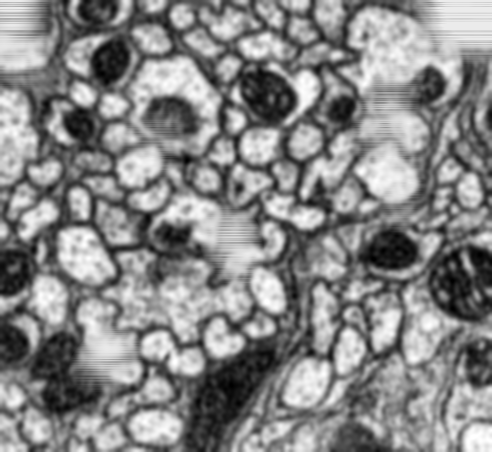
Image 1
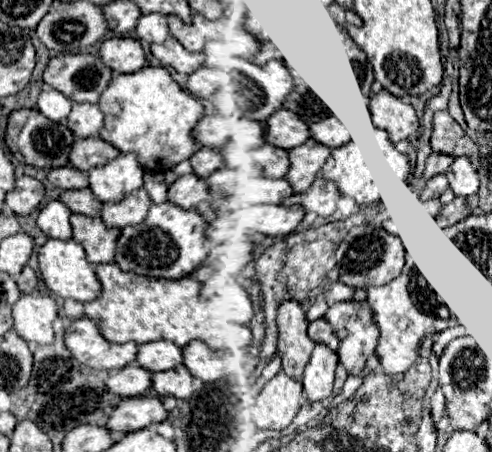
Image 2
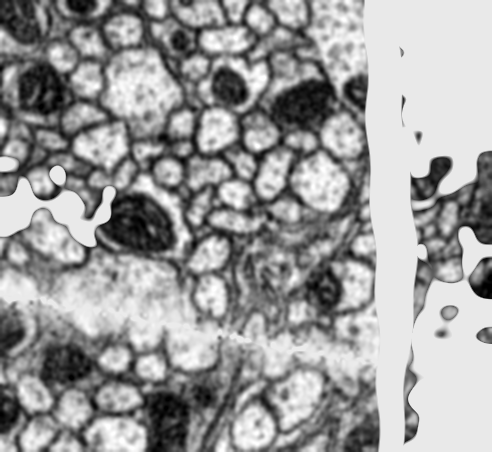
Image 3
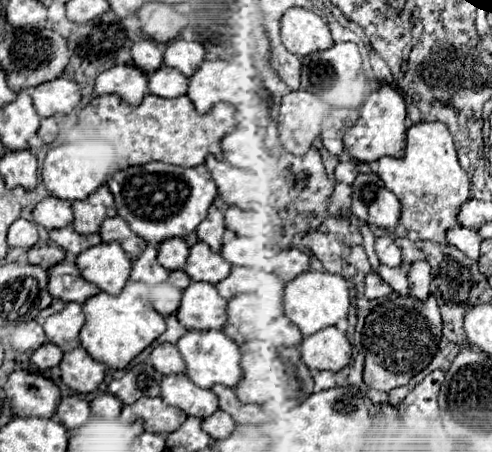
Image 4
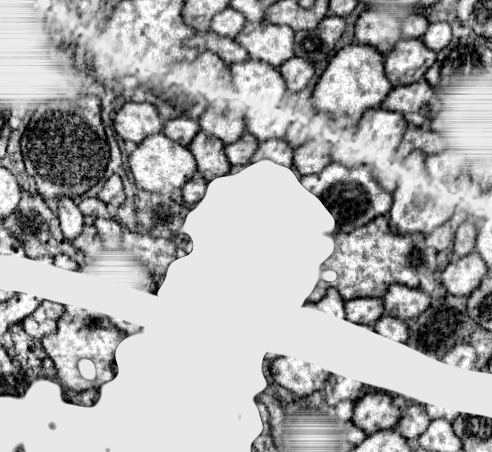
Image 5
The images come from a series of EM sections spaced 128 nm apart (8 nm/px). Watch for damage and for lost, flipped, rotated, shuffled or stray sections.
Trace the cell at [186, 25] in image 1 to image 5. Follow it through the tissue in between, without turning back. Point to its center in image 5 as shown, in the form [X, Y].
[342, 4]

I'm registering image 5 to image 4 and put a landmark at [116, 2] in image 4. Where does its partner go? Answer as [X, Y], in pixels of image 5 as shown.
[416, 416]

